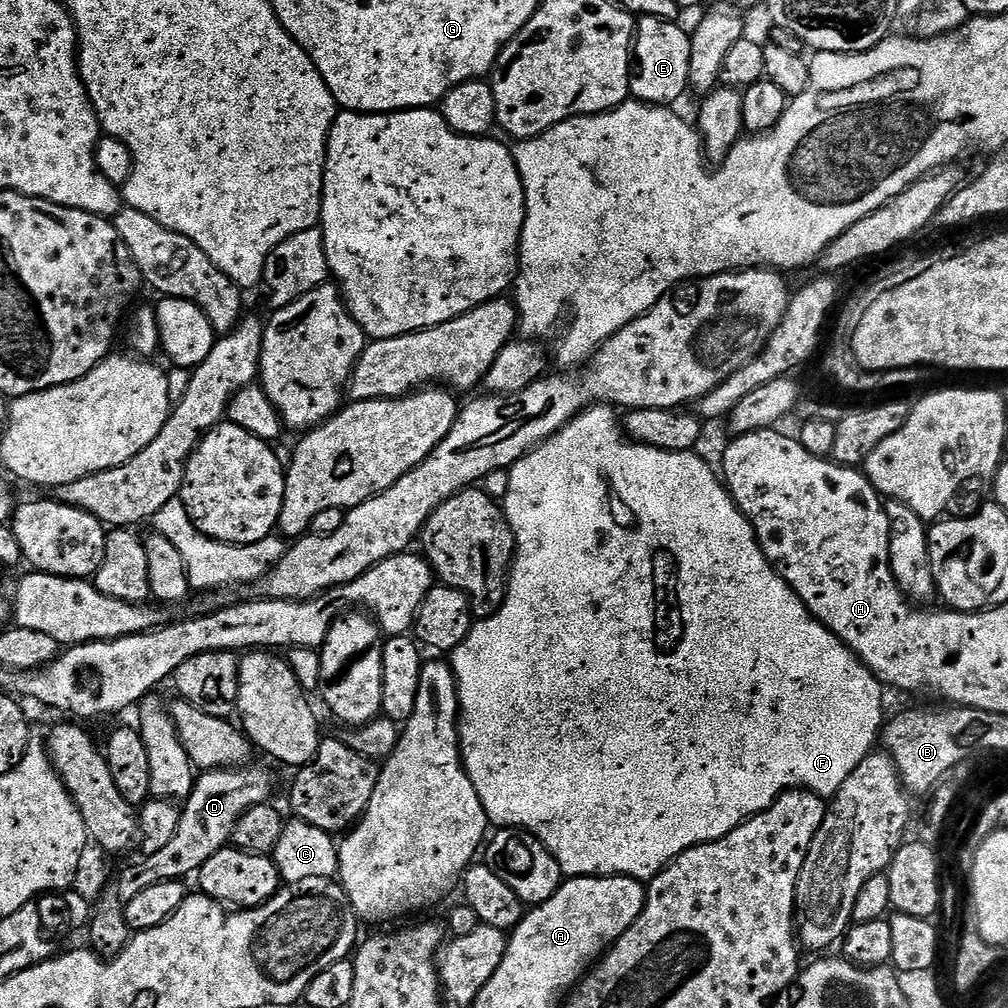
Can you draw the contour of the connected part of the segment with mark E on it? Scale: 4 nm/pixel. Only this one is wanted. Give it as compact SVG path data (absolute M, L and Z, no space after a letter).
M641 16L638 20L638 27L634 37L634 63L632 74L628 77L628 91L631 99L639 100L642 104L653 106L672 106L675 100L684 96L684 91L689 91L690 85L690 42L691 35L680 29L681 25L674 20L663 20L662 18L650 18Z

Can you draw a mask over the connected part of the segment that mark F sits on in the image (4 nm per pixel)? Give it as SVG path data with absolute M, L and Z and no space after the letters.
M597 404L585 408L560 432L554 433L549 440L533 448L508 469L509 490L502 499L502 507L516 539L516 554L512 558L512 566L508 573L504 601L495 614L477 619L473 623L468 637L450 654L450 663L452 673L456 675L456 690L460 699L460 755L464 758L464 768L468 772L470 782L474 782L474 790L478 790L478 798L486 810L489 825L497 829L523 828L530 835L537 836L546 846L546 850L550 850L565 877L630 876L633 880L651 882L667 864L677 860L683 852L699 844L709 844L722 839L743 820L749 820L751 816L757 816L759 812L767 810L783 792L788 792L791 788L805 788L806 791L817 792L825 798L835 796L842 782L846 782L846 778L854 774L856 767L869 756L881 739L882 729L886 723L885 689L876 675L854 655L848 645L843 644L824 623L812 615L811 610L802 602L802 598L798 598L796 591L777 574L772 563L764 557L760 543L756 541L756 532L752 529L752 524L740 513L740 508L732 500L732 494L722 483L717 469L715 472L702 457L696 456L695 451L667 452L649 444L633 442L623 435L620 437L616 433L616 424L618 428L618 412L615 407Z

